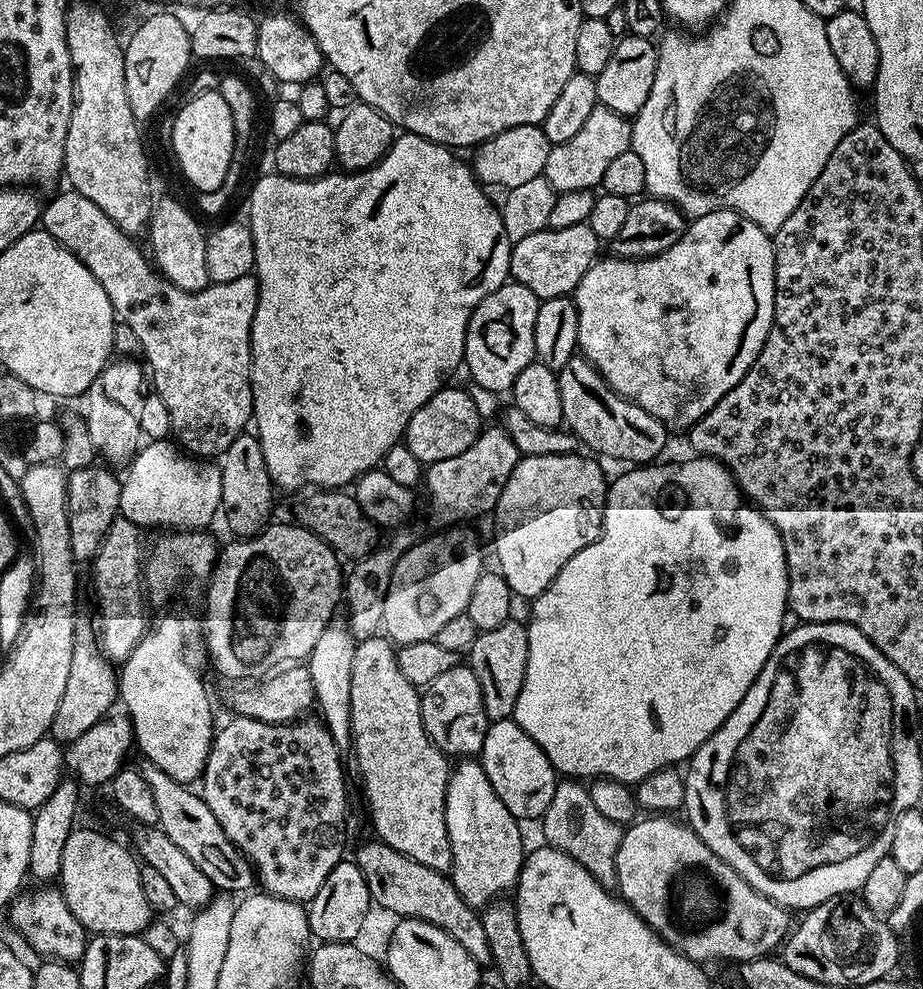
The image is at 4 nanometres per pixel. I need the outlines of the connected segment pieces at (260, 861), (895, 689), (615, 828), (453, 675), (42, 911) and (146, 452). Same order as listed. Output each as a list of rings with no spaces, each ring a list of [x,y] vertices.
[[[237,715],[235,719],[230,721],[221,732],[219,729],[213,735],[212,749],[202,777],[202,785],[204,784],[202,795],[206,806],[210,806],[210,814],[214,814],[214,818],[218,818],[218,826],[226,834],[226,838],[230,838],[230,842],[234,842],[238,851],[252,861],[259,887],[263,891],[283,900],[310,901],[314,898],[314,894],[318,894],[322,882],[326,882],[330,870],[334,870],[334,866],[339,864],[345,855],[343,820],[348,816],[348,792],[344,789],[344,768],[340,765],[339,758],[335,756],[338,752],[337,746],[330,738],[328,729],[324,727],[323,723],[316,721],[315,724],[312,720],[306,720],[308,718],[300,718],[287,724],[268,724],[264,720],[256,720],[253,717],[242,715]]]
[[[804,622],[792,633],[781,635],[742,702],[733,710],[727,722],[687,761],[683,807],[683,811],[688,812],[687,823],[698,834],[698,838],[702,838],[702,842],[706,842],[706,846],[710,846],[710,850],[714,850],[714,854],[718,854],[722,862],[730,865],[754,891],[785,910],[807,910],[835,896],[855,893],[866,882],[866,874],[874,870],[874,865],[889,855],[890,842],[894,838],[894,822],[898,814],[903,813],[903,810],[894,812],[894,798],[890,796],[890,788],[896,784],[896,716],[906,710],[906,681],[902,670],[898,670],[898,666],[890,663],[857,628],[849,624]]]
[[[564,778],[557,783],[554,798],[550,798],[550,806],[546,806],[542,817],[544,836],[549,845],[565,852],[581,864],[602,887],[609,890],[617,887],[616,855],[624,837],[624,828],[605,818],[594,802],[590,802],[590,794],[583,783],[572,778]]]
[[[453,666],[438,674],[438,678],[434,678],[423,689],[420,702],[421,718],[428,737],[442,753],[452,758],[472,758],[479,753],[490,721],[484,713],[480,683],[471,667]]]
[[[33,886],[34,888],[21,891],[16,899],[12,901],[7,909],[6,915],[13,928],[24,936],[31,951],[36,951],[40,958],[51,958],[54,960],[63,960],[65,962],[79,962],[84,957],[84,951],[90,939],[90,933],[84,927],[84,923],[76,917],[70,910],[66,902],[63,891],[56,886]]]
[[[168,440],[145,443],[135,454],[121,481],[119,513],[137,527],[170,526],[172,530],[202,530],[221,507],[219,465],[185,455]]]

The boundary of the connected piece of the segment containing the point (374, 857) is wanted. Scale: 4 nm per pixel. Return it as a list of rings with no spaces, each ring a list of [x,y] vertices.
[[[381,842],[358,845],[354,862],[366,878],[372,903],[377,909],[385,908],[386,911],[393,912],[393,917],[396,918],[430,922],[446,930],[446,934],[457,940],[477,964],[481,966],[492,964],[491,950],[487,945],[481,913],[464,901],[462,894],[458,894],[451,879],[441,869],[411,860],[398,850],[392,849],[390,845]]]

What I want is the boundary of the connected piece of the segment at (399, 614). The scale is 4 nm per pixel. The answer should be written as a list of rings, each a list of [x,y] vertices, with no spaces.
[[[467,527],[445,531],[445,536],[421,539],[408,552],[402,553],[393,566],[384,598],[384,620],[387,635],[397,645],[432,640],[441,628],[441,621],[436,620],[436,616],[447,618],[467,613],[474,582],[478,582],[486,564],[475,534],[464,528]]]

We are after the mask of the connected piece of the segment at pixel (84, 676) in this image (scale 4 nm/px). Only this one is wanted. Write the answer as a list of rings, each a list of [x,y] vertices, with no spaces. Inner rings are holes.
[[[78,620],[72,639],[70,673],[63,690],[62,700],[49,728],[51,737],[59,742],[69,742],[92,728],[103,719],[119,699],[119,675],[115,665],[101,654],[95,629]]]

